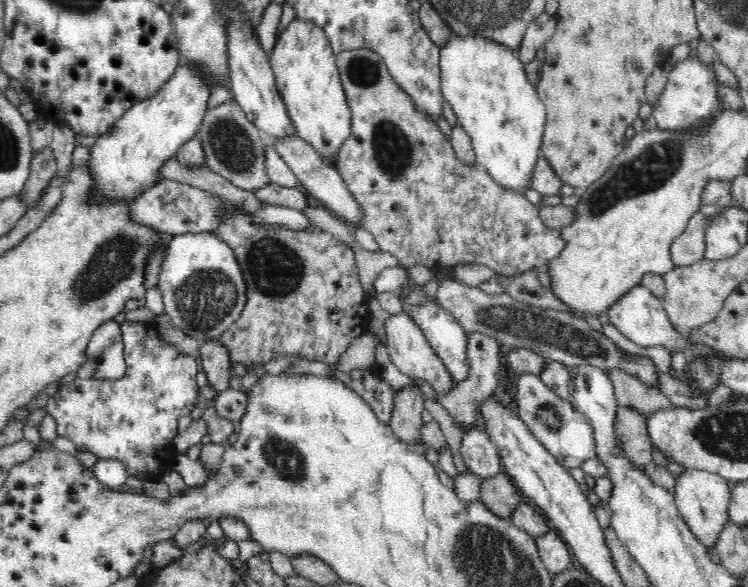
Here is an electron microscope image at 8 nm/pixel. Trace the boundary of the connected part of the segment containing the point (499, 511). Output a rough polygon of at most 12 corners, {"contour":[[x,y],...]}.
{"contour":[[506,476],[486,478],[479,496],[511,521],[523,504]]}

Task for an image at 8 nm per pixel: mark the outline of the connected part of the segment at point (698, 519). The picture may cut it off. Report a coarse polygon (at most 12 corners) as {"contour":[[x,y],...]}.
{"contour":[[686,469],[675,504],[702,544],[728,520],[732,483]]}

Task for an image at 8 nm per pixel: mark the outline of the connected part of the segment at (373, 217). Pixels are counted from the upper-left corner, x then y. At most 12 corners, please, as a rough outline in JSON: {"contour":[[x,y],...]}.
{"contour":[[368,47],[333,161],[404,266],[512,276],[564,248]]}

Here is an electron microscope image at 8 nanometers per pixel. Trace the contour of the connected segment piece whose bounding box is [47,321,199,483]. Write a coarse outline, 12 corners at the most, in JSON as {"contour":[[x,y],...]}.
{"contour":[[122,324],[122,378],[47,400],[58,436],[128,479],[177,466],[198,362]]}

